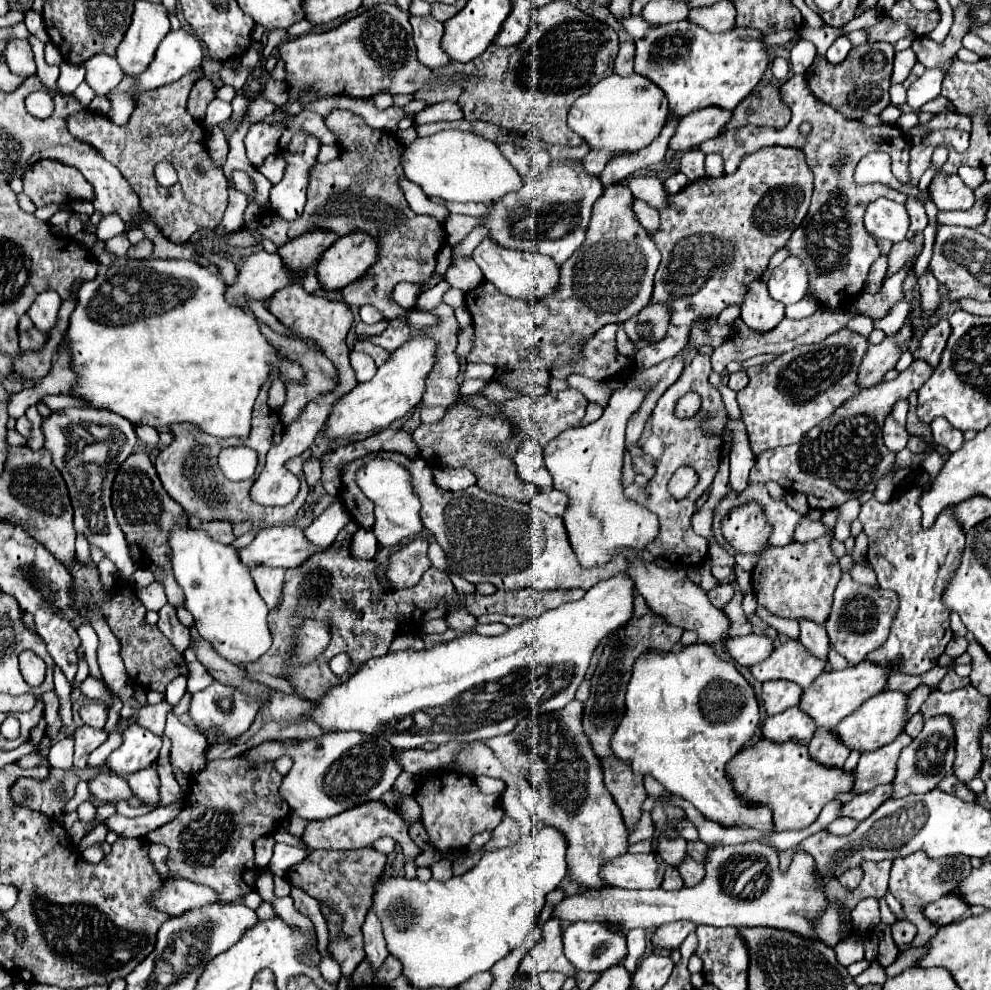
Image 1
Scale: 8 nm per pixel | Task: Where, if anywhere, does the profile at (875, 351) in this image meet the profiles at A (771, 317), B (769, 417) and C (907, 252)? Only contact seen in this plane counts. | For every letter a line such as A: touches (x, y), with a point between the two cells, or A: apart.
A: apart
B: touches (859, 367)
C: apart

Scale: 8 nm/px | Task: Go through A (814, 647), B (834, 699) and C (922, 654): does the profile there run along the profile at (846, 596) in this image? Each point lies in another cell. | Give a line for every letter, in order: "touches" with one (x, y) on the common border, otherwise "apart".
A: touches (827, 634)
B: touches (857, 663)
C: touches (892, 620)

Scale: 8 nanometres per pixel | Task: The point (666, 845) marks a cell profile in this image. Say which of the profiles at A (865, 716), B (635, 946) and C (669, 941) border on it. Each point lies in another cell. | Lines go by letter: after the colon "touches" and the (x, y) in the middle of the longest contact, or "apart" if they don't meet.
A: apart
B: apart
C: apart

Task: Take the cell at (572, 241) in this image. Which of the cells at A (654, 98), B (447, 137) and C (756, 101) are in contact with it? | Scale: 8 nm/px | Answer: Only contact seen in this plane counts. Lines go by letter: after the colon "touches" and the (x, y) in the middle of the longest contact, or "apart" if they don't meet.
A: touches (586, 170)
B: touches (510, 192)
C: apart

